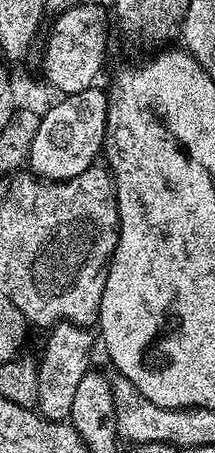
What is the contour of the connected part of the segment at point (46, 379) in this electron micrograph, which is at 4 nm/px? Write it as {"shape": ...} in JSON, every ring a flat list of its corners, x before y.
{"shape":[[53,324,47,333,44,353,38,356,38,398,35,407,47,420,67,421,72,415,74,393,82,383,82,378,93,367,92,336,83,324]]}

